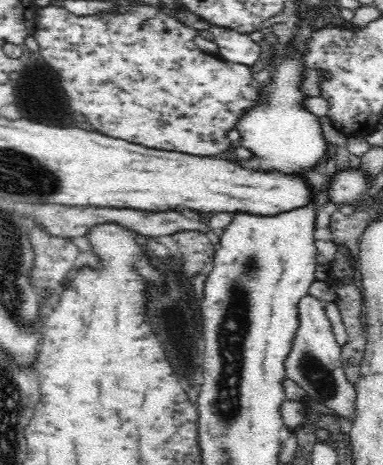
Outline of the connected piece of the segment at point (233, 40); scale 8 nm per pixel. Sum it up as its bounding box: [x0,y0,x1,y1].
[206,24,261,68]

